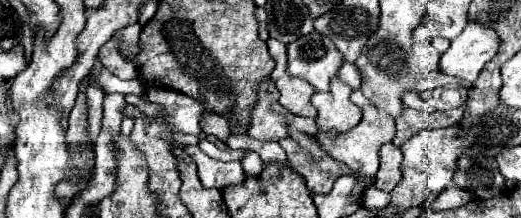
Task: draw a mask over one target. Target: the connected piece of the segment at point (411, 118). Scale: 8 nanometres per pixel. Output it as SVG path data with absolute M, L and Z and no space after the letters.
M463 107L451 109L451 111L415 111L415 109L403 109L399 117L395 117L397 133L393 139L393 145L401 147L405 141L409 141L413 135L425 129L445 129L451 125L457 125L463 119Z

